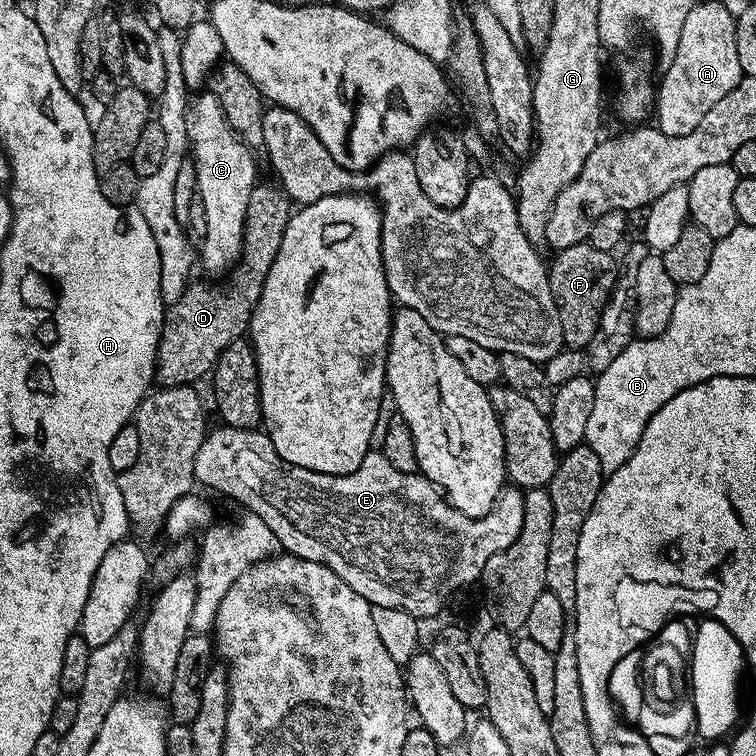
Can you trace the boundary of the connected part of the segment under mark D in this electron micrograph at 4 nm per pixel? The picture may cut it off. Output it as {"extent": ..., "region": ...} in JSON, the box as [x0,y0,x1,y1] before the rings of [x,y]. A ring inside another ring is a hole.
{"extent":[155,182,294,388],"region":[[[264,182],[257,183],[256,189],[250,194],[250,202],[246,206],[246,226],[244,227],[244,249],[240,251],[240,262],[232,269],[230,275],[227,277],[225,288],[207,288],[204,284],[193,283],[184,293],[182,298],[178,298],[178,302],[174,302],[165,311],[164,325],[160,331],[160,345],[156,351],[156,374],[155,379],[158,381],[160,388],[183,388],[185,386],[195,385],[195,380],[200,380],[209,375],[212,369],[216,366],[216,359],[222,354],[222,350],[226,350],[226,346],[230,346],[230,342],[241,339],[249,331],[252,323],[252,315],[258,306],[258,298],[262,298],[262,286],[266,286],[266,274],[270,274],[270,266],[274,266],[274,258],[278,258],[278,250],[282,246],[282,234],[286,230],[288,220],[291,218],[294,211],[293,201],[288,199],[287,194],[284,193],[283,188],[277,186],[275,183],[264,184]]]}

